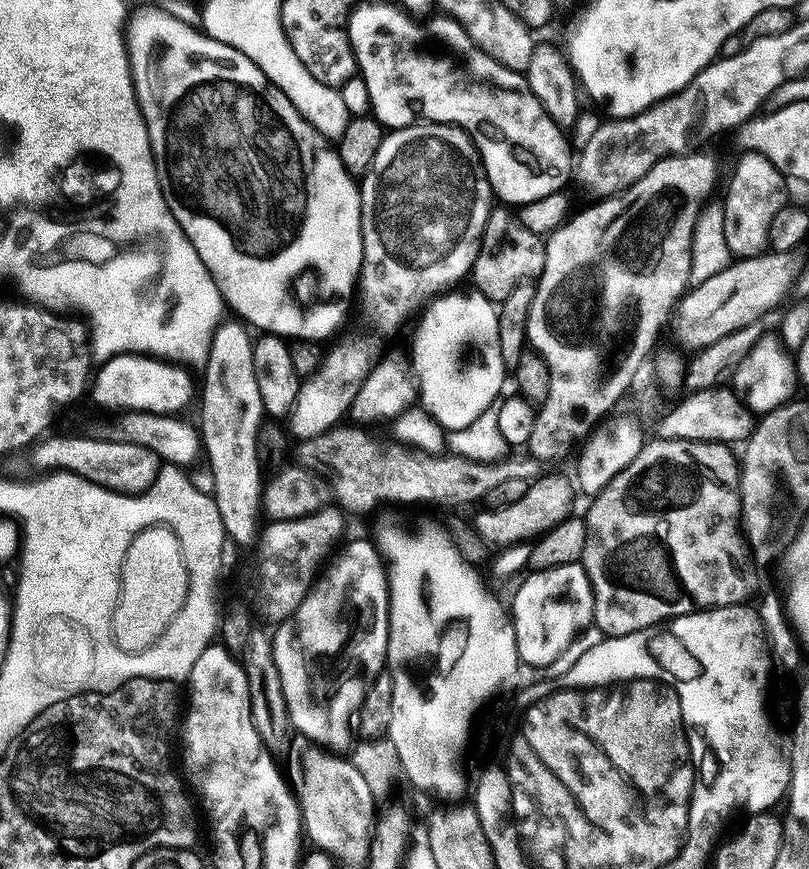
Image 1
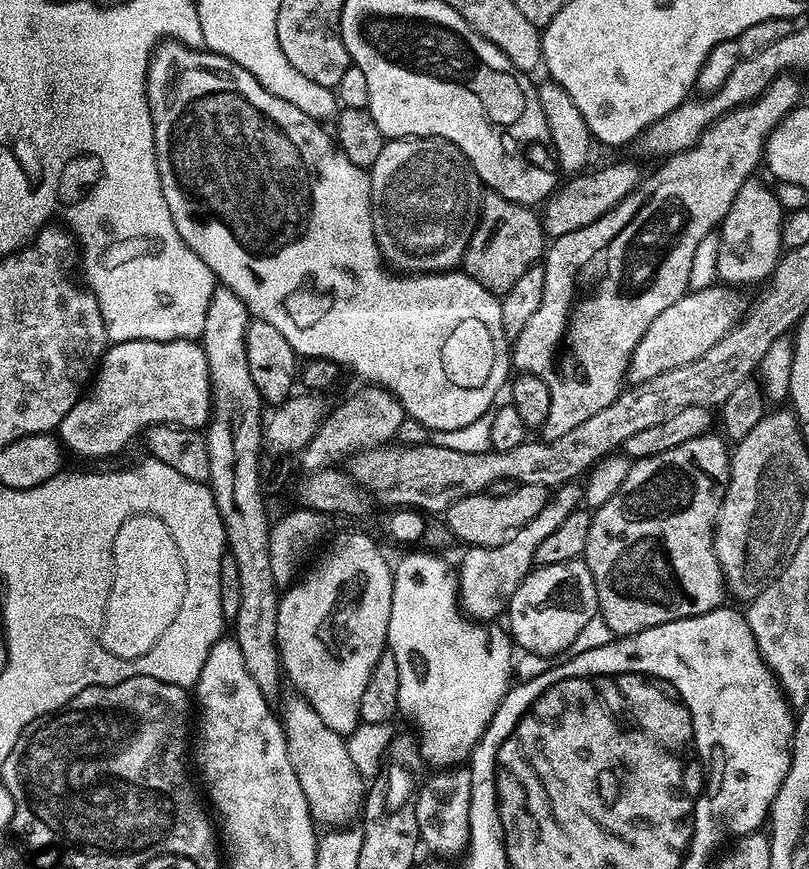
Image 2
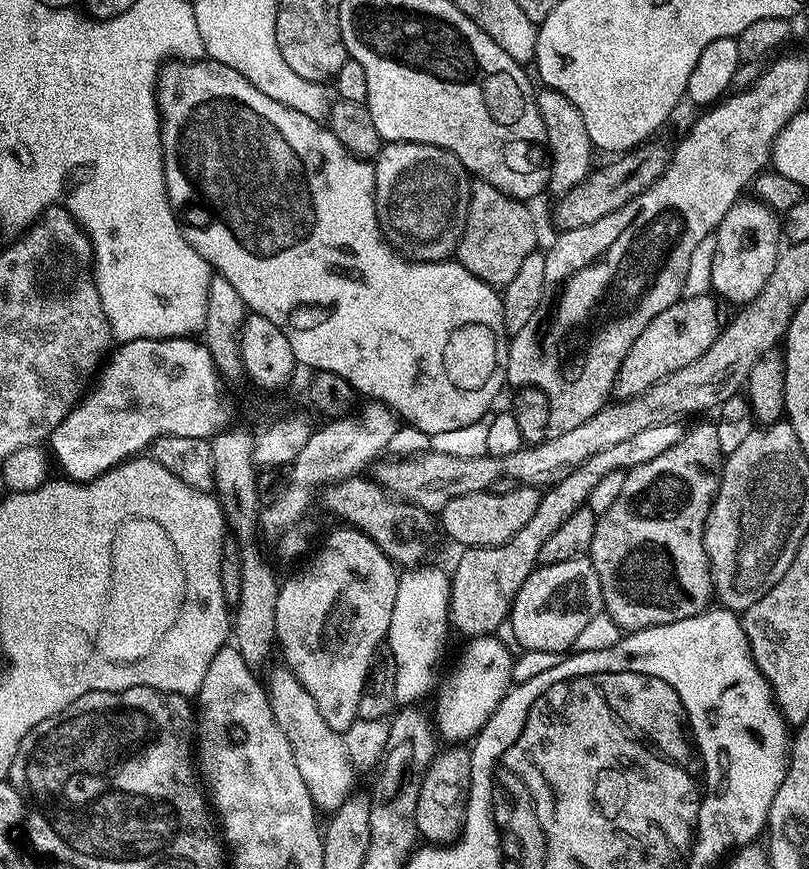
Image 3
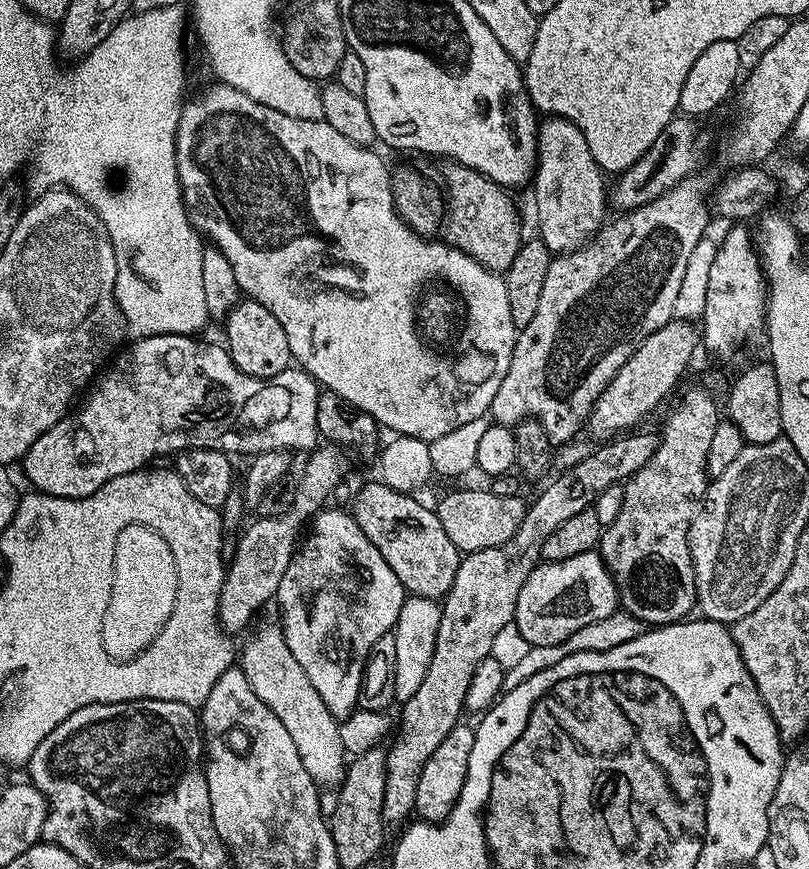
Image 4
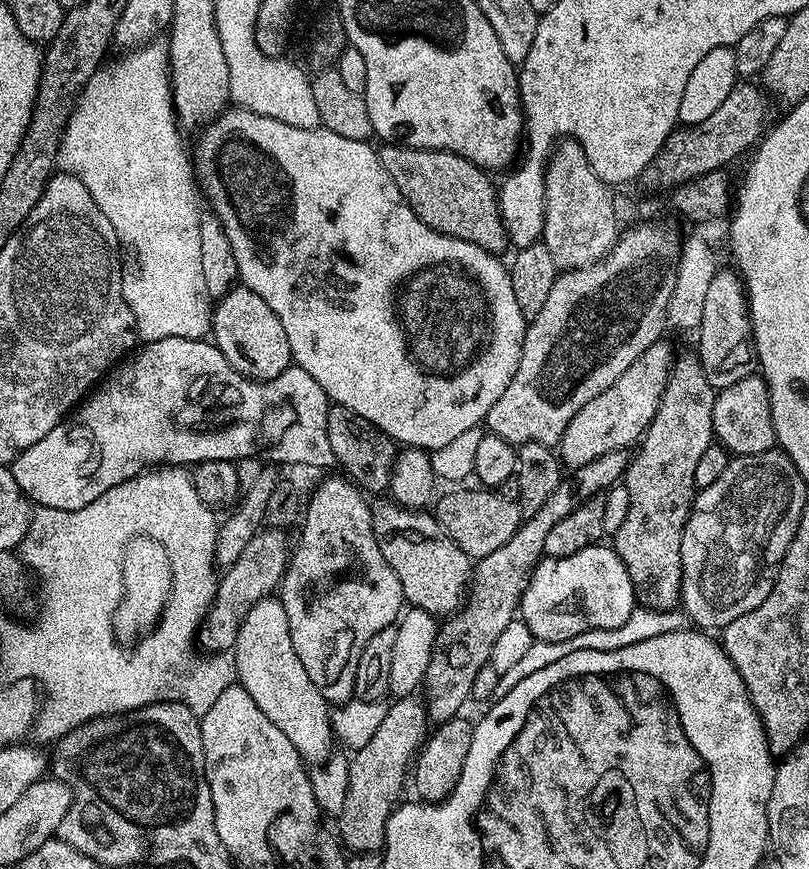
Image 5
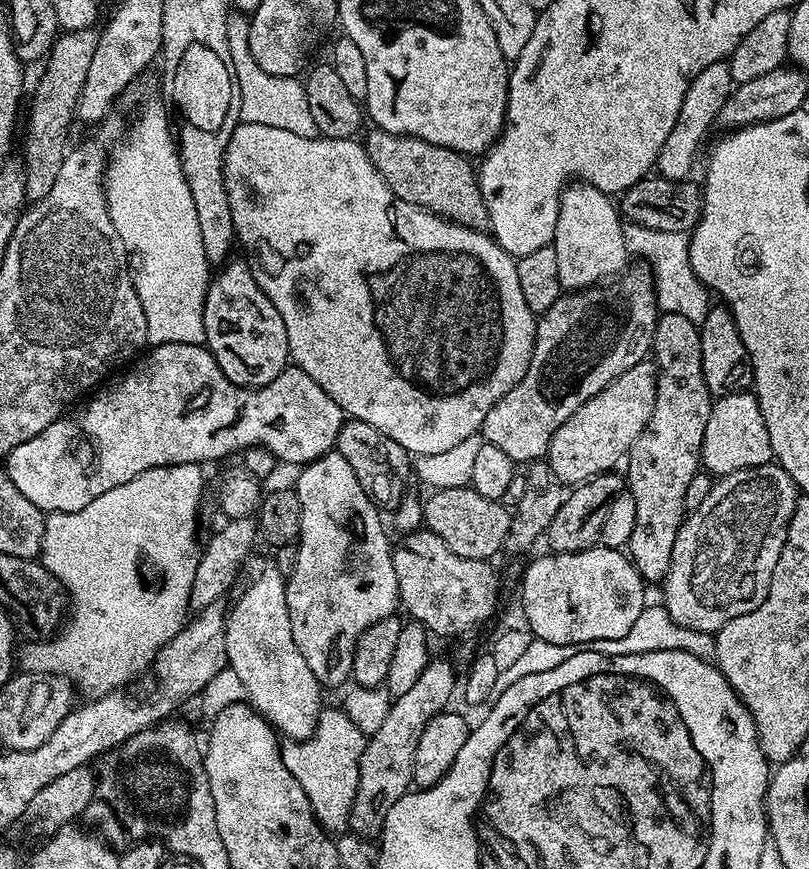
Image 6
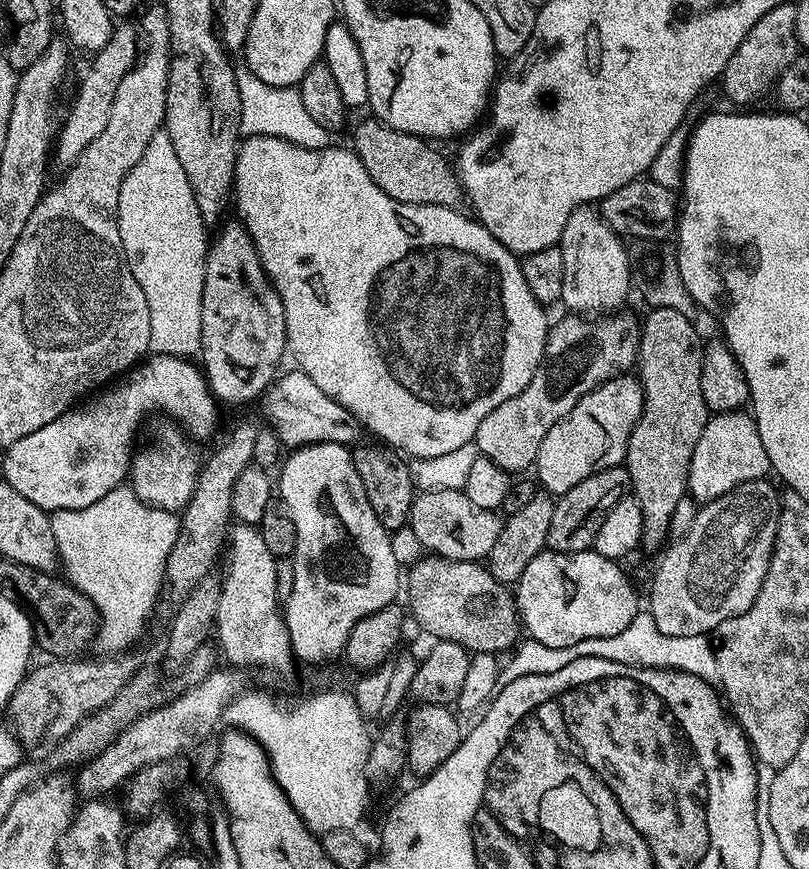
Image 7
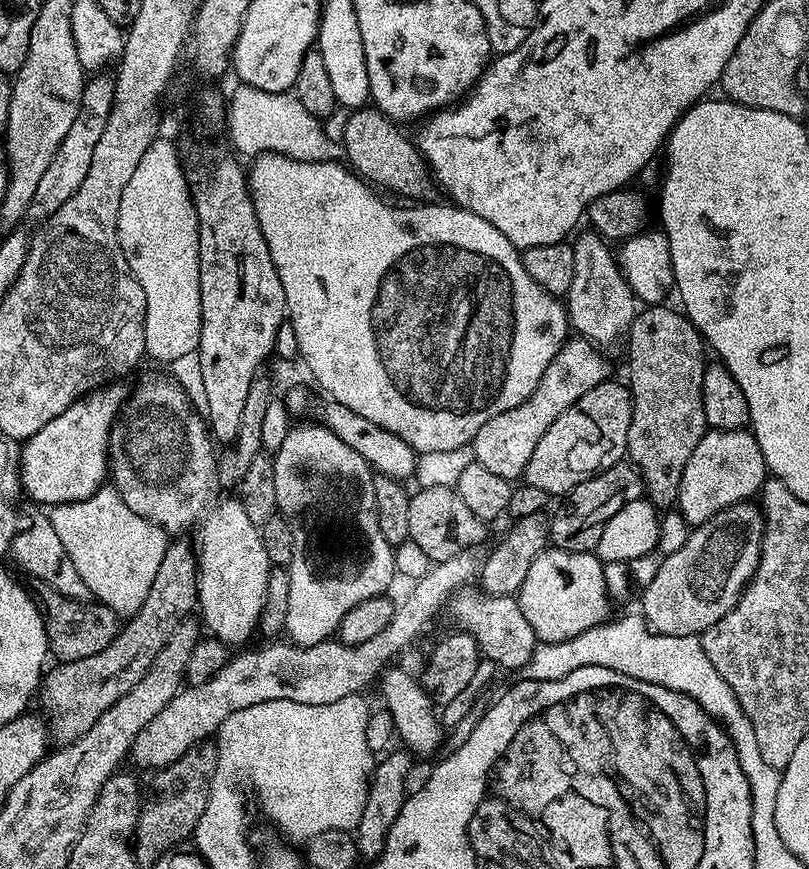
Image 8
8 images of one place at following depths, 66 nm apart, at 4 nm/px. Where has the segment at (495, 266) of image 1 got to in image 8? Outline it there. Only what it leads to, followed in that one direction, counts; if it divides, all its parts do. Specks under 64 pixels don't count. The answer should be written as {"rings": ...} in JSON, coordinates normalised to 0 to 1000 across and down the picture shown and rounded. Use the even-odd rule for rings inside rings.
{"rings":[[[451,122],[431,128],[429,133],[423,158],[425,180],[451,208],[471,212],[494,226],[524,226],[536,216],[536,204],[513,165],[506,158],[503,161],[468,124]]]}

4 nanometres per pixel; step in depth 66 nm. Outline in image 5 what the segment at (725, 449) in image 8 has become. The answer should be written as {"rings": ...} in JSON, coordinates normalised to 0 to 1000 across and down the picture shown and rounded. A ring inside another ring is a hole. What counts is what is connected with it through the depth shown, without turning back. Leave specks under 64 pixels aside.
{"rings":[[[931,428],[886,452],[880,473],[880,495],[884,505],[910,525],[947,521],[960,512],[956,476],[952,474],[951,449],[943,433]]]}

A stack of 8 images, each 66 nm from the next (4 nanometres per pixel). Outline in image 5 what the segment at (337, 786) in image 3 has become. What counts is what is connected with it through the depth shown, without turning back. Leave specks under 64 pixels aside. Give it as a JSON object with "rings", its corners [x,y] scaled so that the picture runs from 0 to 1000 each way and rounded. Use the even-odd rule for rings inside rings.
{"rings":[[[330,688],[311,696],[297,718],[289,754],[295,791],[302,792],[304,799],[314,803],[319,817],[324,817],[324,822],[329,822],[329,826],[334,826],[334,831],[339,831],[339,835],[344,835],[344,840],[349,840],[349,845],[354,845],[354,849],[363,854],[372,875],[386,881],[399,879],[413,865],[408,810],[400,804],[393,789],[383,785],[383,776],[378,776],[378,766],[373,766],[373,757],[368,757],[363,748],[363,739],[358,739],[358,716],[354,716],[354,702],[346,696],[345,689]]]}

